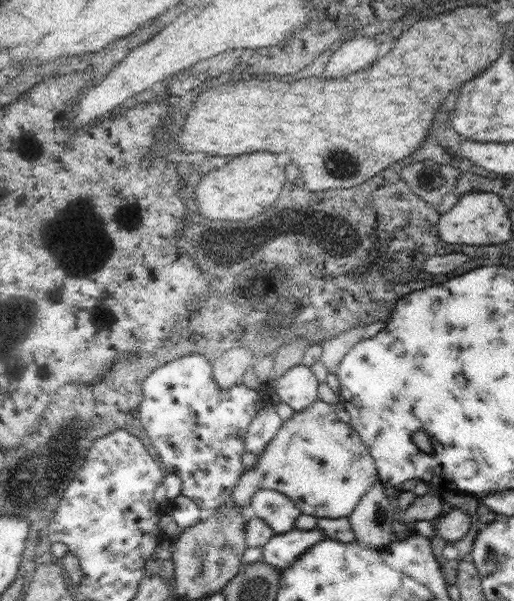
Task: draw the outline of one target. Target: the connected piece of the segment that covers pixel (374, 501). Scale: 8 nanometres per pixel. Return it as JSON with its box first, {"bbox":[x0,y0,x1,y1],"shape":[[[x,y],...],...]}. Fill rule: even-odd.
{"bbox":[348,481,395,550],"shape":[[[380,481],[374,483],[348,516],[350,527],[354,529],[354,540],[372,549],[384,550],[394,537],[395,508],[386,495],[386,487]]]}

